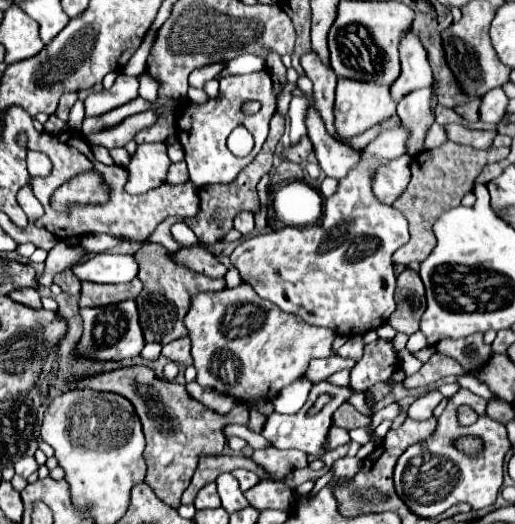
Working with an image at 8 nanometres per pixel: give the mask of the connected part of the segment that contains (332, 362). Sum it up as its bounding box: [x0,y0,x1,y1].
[306,355,356,383]

